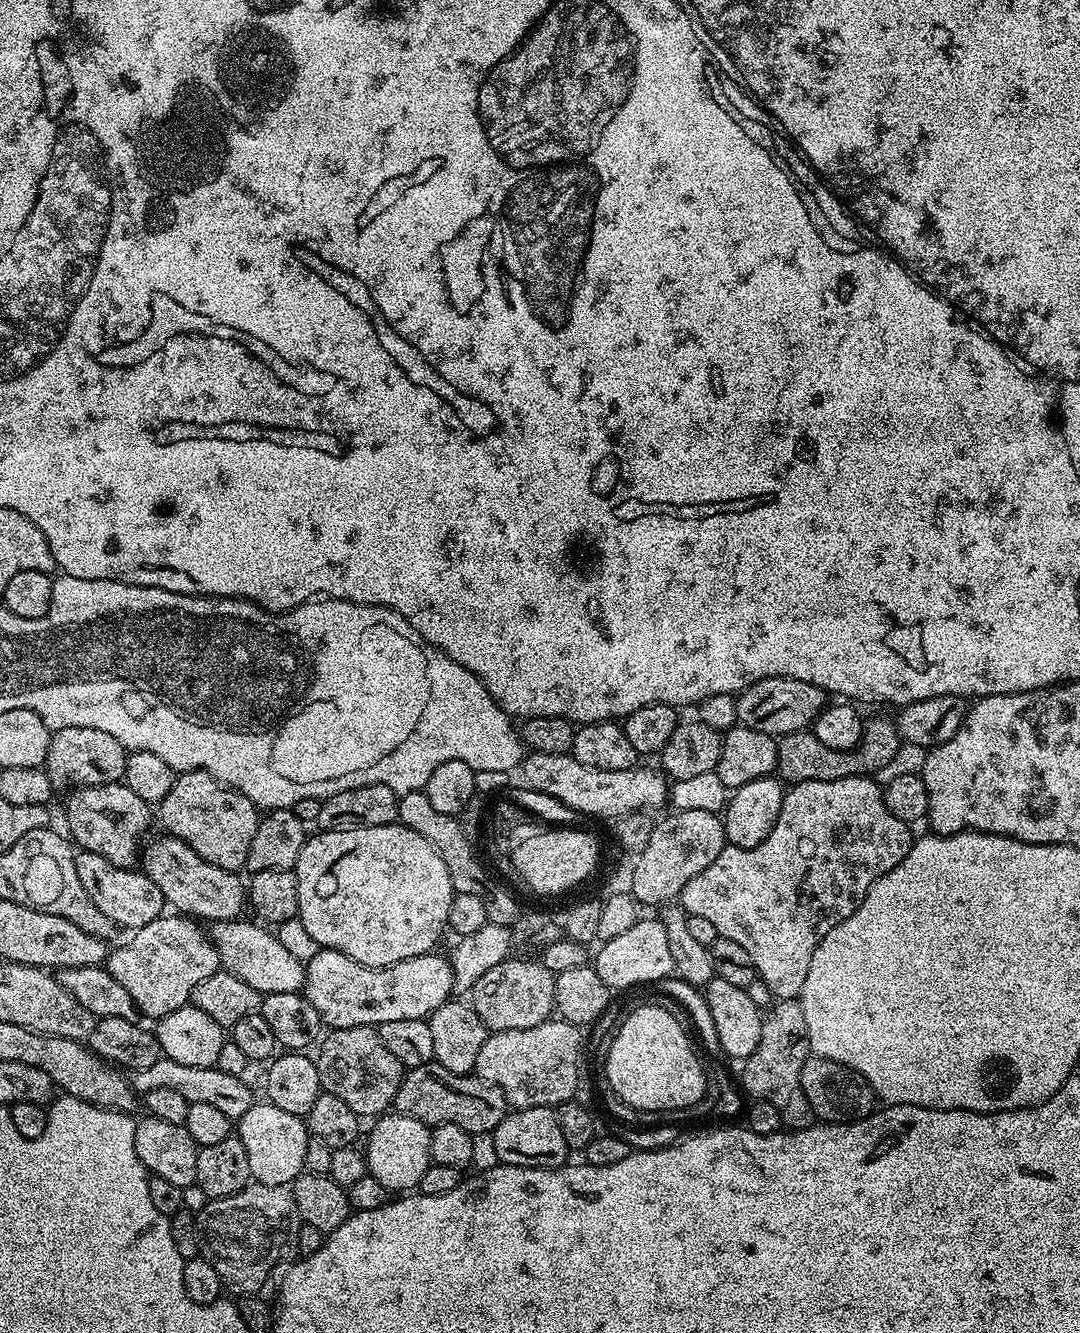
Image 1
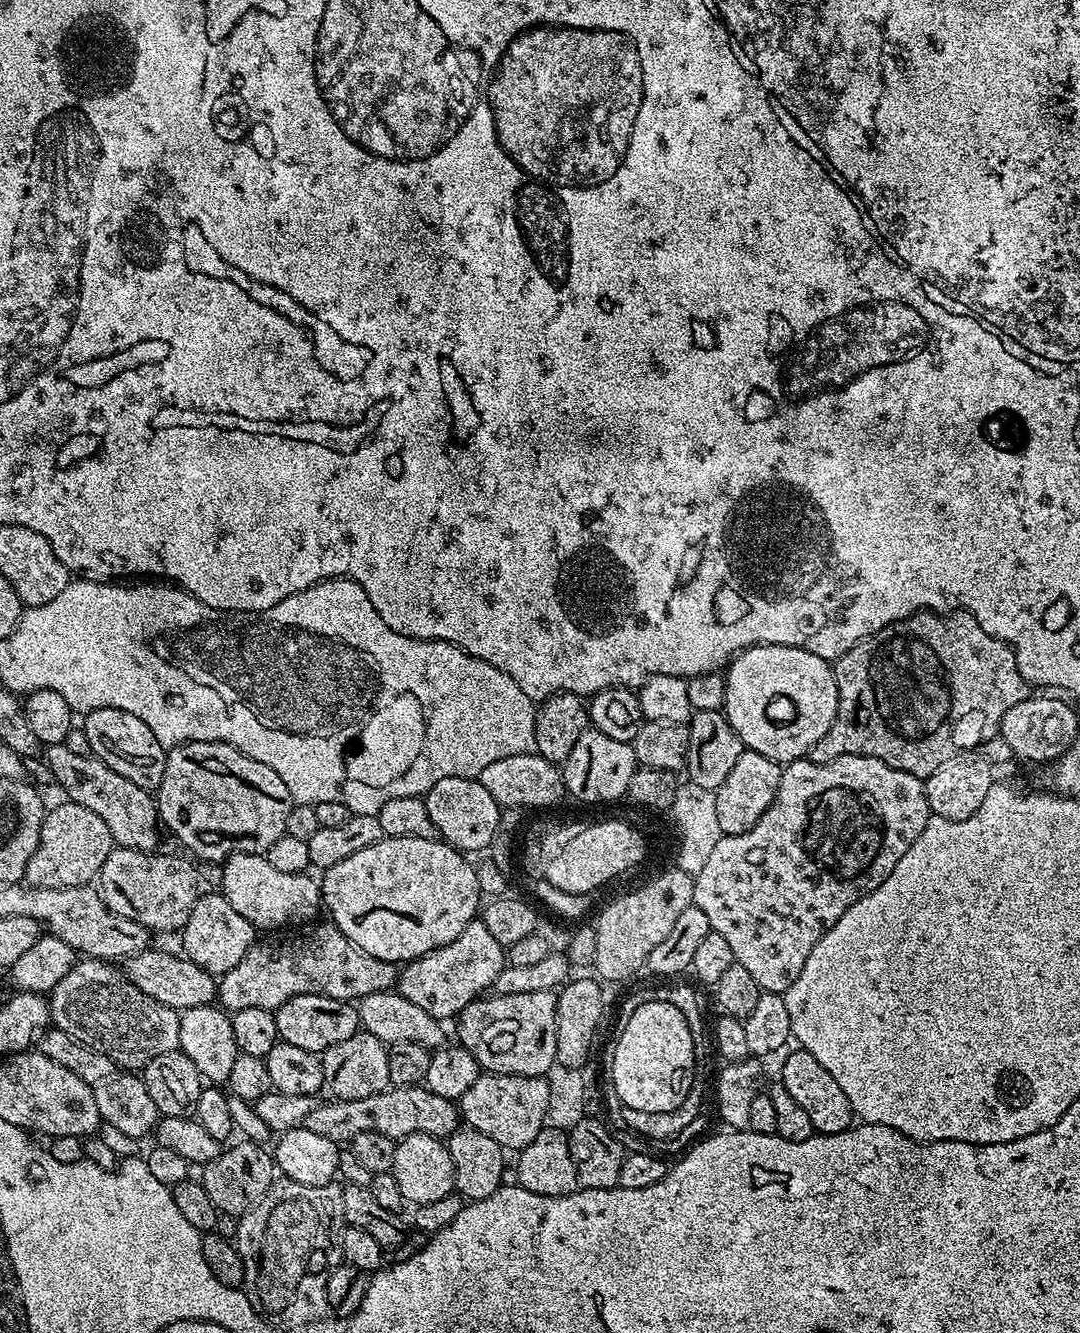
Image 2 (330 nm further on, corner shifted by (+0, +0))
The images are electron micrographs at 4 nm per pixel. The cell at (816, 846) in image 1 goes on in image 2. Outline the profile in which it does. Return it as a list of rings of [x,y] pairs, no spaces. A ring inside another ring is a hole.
[[[843,756],[834,758],[834,762],[829,764],[815,764],[807,758],[794,760],[790,764],[783,765],[776,797],[766,810],[766,814],[762,814],[762,818],[758,818],[754,827],[742,834],[723,835],[714,850],[711,851],[706,866],[703,867],[701,873],[694,877],[693,905],[698,910],[702,910],[702,914],[706,914],[712,931],[722,934],[722,938],[726,938],[730,950],[734,950],[736,963],[746,966],[746,970],[754,978],[754,982],[758,982],[760,989],[782,994],[790,986],[794,986],[798,974],[802,974],[802,966],[806,966],[806,958],[810,958],[810,950],[814,950],[814,946],[818,946],[818,942],[832,929],[834,922],[838,922],[838,918],[842,918],[842,914],[846,914],[846,910],[850,906],[854,906],[854,902],[858,902],[866,894],[878,890],[878,886],[882,886],[882,882],[886,882],[890,870],[894,870],[894,866],[898,866],[898,858],[902,858],[902,854],[906,854],[906,850],[910,850],[914,838],[918,838],[918,834],[922,834],[929,815],[924,793],[924,780],[909,772],[894,770],[878,758]]]

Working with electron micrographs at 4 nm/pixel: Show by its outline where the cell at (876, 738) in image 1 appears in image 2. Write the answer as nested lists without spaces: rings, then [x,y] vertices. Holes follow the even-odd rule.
[[[921,610],[908,617],[907,620],[896,620],[893,624],[887,624],[882,630],[878,630],[865,640],[860,640],[852,648],[848,648],[846,654],[842,654],[835,660],[834,671],[836,685],[840,691],[836,717],[830,730],[826,730],[826,734],[822,734],[822,738],[818,738],[818,742],[814,742],[814,746],[808,751],[807,759],[812,760],[815,764],[829,764],[834,762],[834,758],[843,756],[873,756],[886,762],[886,766],[890,766],[894,770],[909,772],[921,778],[927,778],[930,774],[934,774],[934,770],[938,770],[938,766],[942,766],[942,762],[954,758],[954,754],[979,749],[984,741],[997,735],[1006,710],[1010,710],[1010,706],[1018,706],[1018,702],[1022,702],[1030,695],[1029,681],[1022,678],[1022,674],[1018,670],[1016,656],[1012,653],[1012,647],[1006,642],[994,638],[991,632],[982,630],[980,623],[969,612],[963,610],[949,612],[947,615]]]

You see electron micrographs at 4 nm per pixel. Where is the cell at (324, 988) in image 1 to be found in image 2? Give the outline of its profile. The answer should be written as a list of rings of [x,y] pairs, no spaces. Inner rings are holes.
[[[477,918],[471,920],[454,942],[407,961],[398,972],[398,991],[402,998],[410,998],[414,1006],[444,1022],[447,1016],[459,1017],[471,1000],[483,997],[495,985],[505,963],[505,945],[499,944],[490,930],[486,930],[483,919]]]

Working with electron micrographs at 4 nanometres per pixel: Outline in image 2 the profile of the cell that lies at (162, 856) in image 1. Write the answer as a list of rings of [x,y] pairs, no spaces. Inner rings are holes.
[[[49,744],[43,749],[42,759],[50,766],[53,781],[65,792],[67,799],[78,806],[86,806],[86,810],[98,814],[112,835],[113,845],[139,852],[157,851],[156,843],[160,840],[162,825],[156,810],[153,793],[142,786],[134,786],[130,778],[122,778],[106,766],[106,762],[89,754],[74,754],[63,744]]]

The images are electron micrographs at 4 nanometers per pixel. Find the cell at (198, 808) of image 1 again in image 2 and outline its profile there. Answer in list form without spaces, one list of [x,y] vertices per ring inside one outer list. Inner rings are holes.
[[[222,742],[179,744],[171,749],[166,755],[166,770],[159,788],[155,789],[154,799],[161,825],[167,831],[169,828],[180,839],[181,846],[189,848],[200,862],[223,862],[239,852],[267,853],[278,838],[285,836],[286,817],[294,803],[290,790],[286,790],[286,782],[282,782],[270,766],[254,762],[254,758]]]

